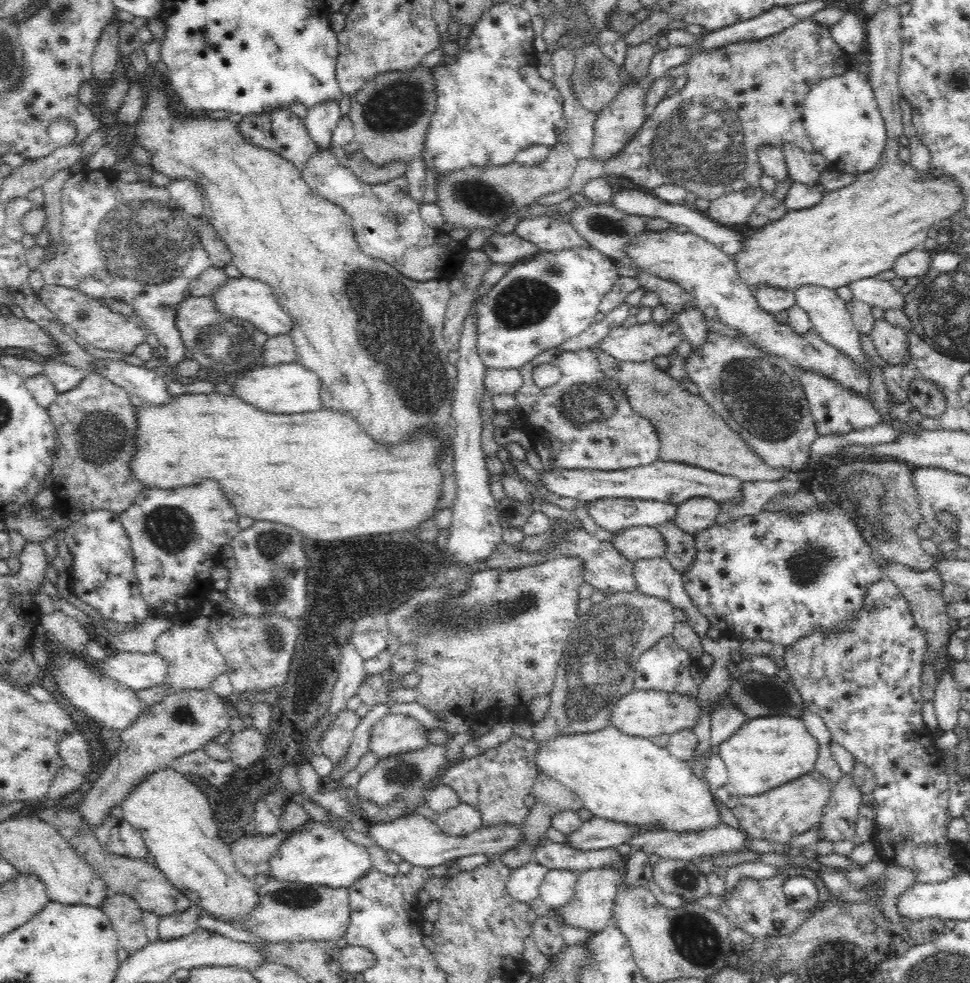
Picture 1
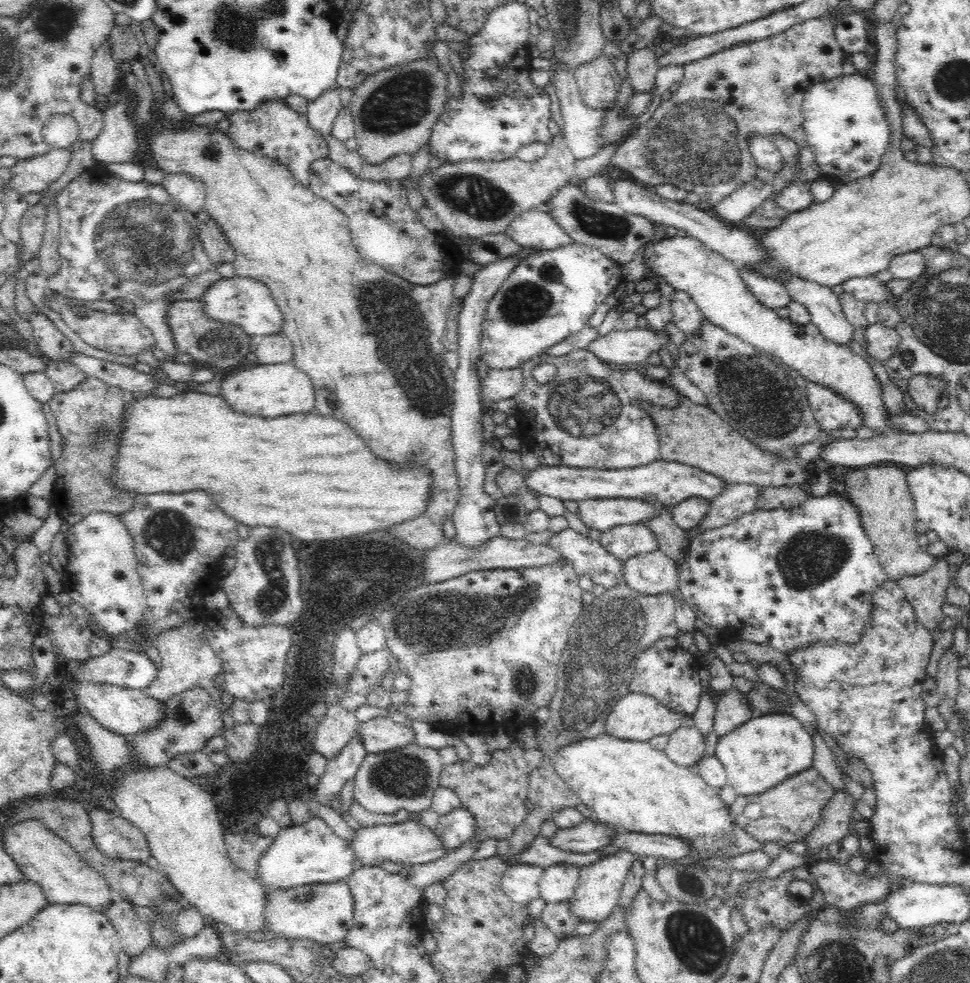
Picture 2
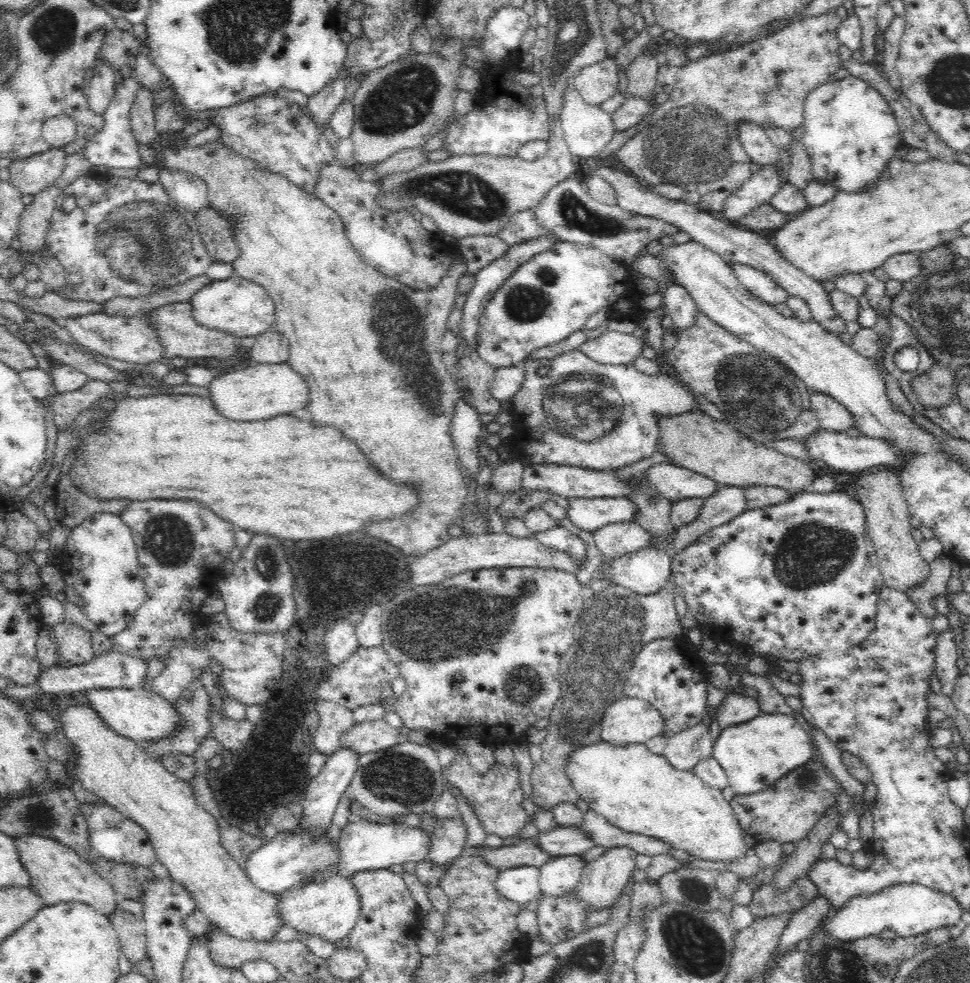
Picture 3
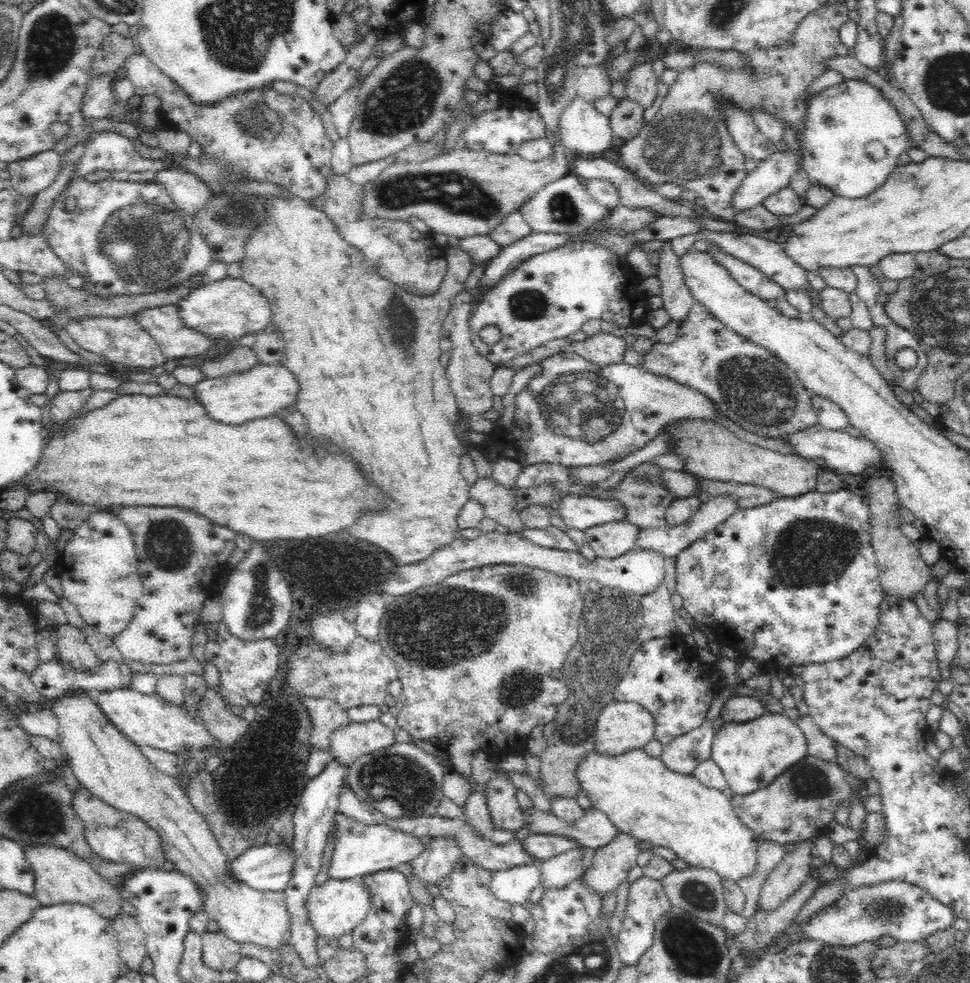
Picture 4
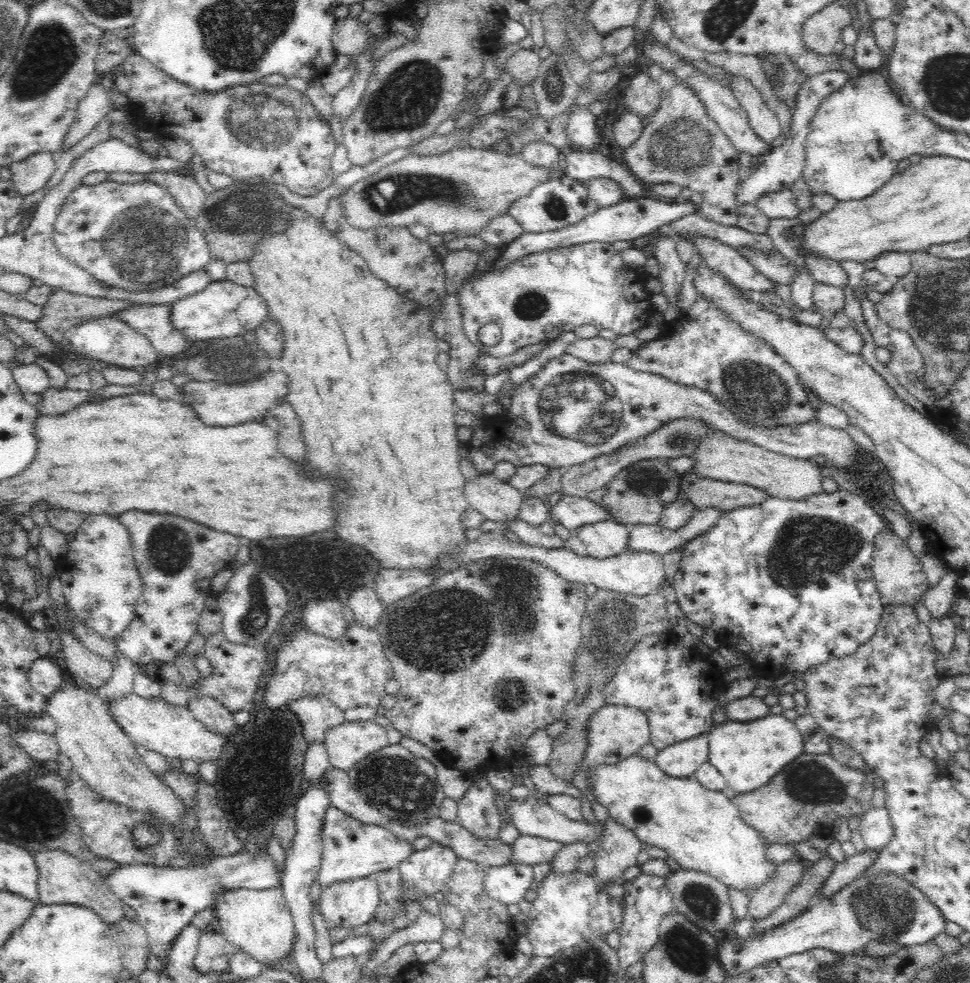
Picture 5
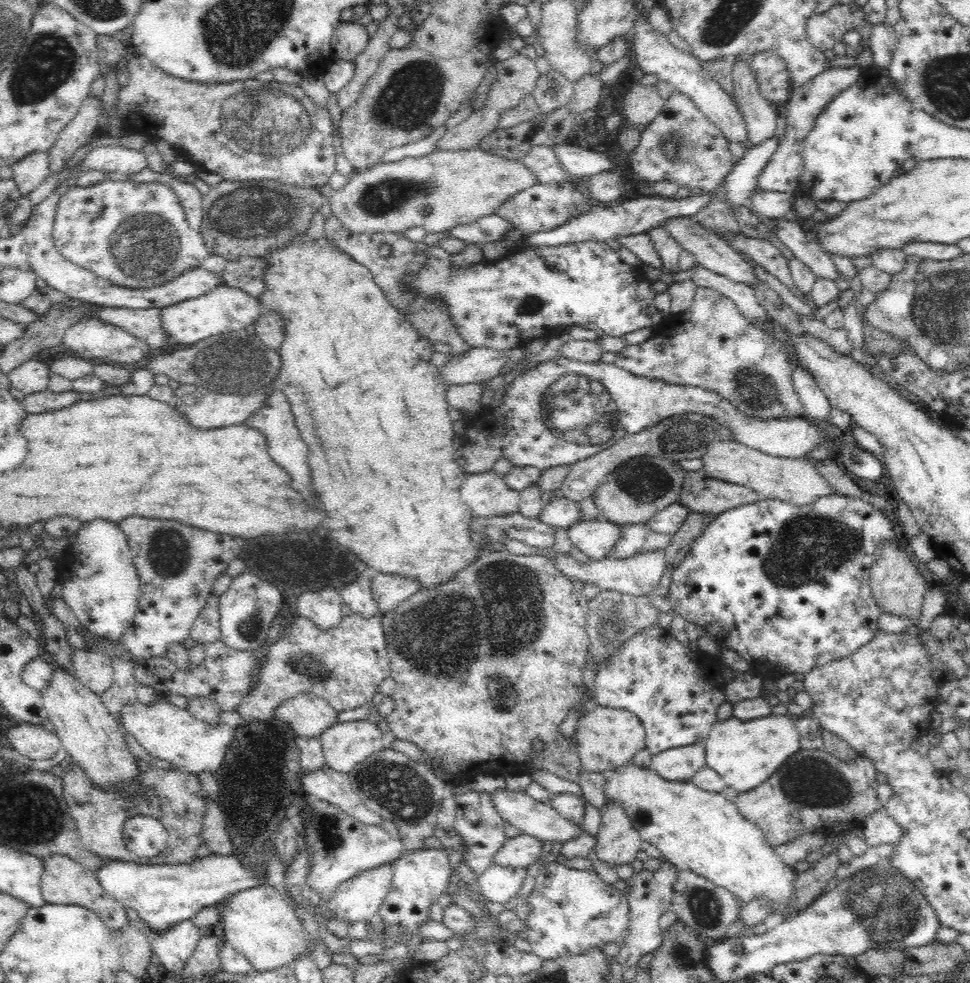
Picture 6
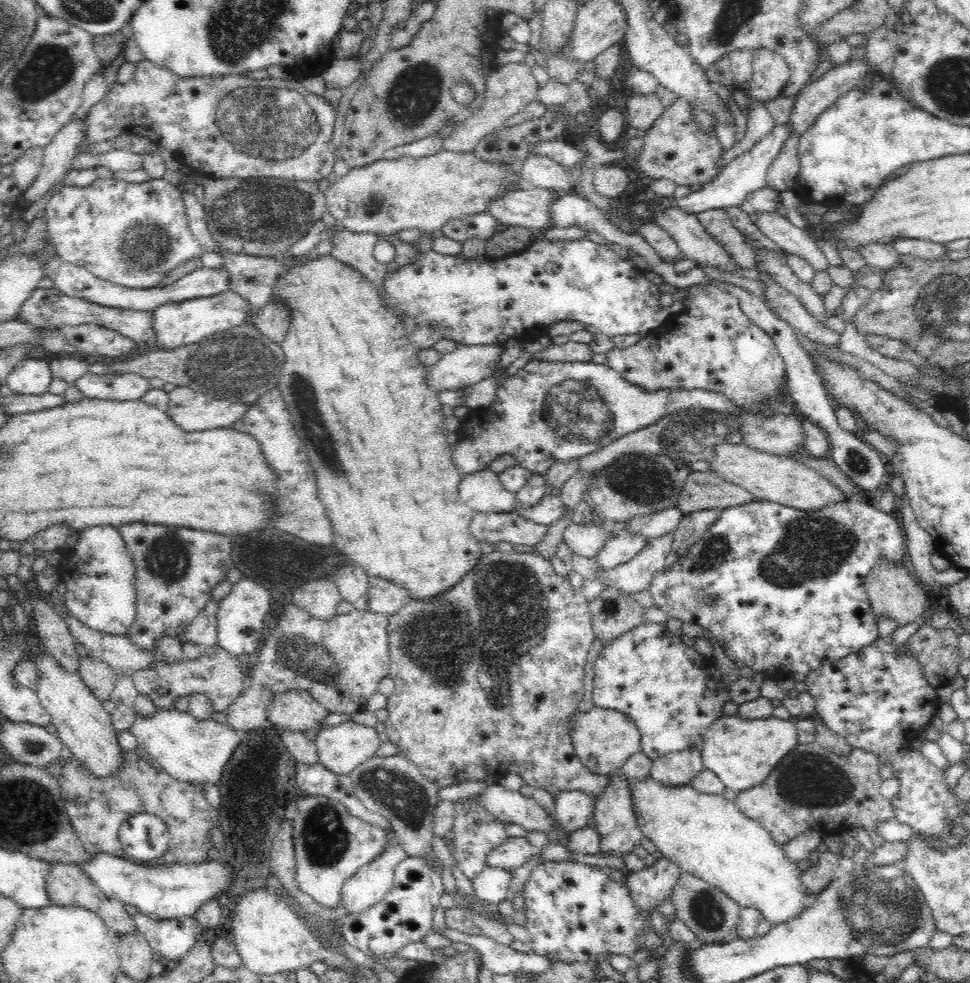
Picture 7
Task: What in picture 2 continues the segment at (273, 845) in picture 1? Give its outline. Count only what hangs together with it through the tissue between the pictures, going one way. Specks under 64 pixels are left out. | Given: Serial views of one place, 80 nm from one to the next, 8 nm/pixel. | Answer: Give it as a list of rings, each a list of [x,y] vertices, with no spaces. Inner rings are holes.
[[[238,834],[236,838],[226,838],[224,842],[230,858],[239,869],[247,873],[257,869],[258,859],[268,850],[274,838],[262,834]]]

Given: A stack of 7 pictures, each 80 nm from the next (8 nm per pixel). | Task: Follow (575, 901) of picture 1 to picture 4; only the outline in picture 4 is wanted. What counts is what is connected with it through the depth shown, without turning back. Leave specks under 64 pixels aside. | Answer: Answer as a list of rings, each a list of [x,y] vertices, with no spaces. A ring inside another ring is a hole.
[[[622,830],[608,844],[595,849],[591,867],[585,868],[584,883],[596,891],[600,897],[606,896],[609,892],[618,890],[624,881],[629,880],[628,872],[633,866],[636,866],[636,858],[640,854],[640,847],[638,847],[638,839],[631,834],[624,833]]]

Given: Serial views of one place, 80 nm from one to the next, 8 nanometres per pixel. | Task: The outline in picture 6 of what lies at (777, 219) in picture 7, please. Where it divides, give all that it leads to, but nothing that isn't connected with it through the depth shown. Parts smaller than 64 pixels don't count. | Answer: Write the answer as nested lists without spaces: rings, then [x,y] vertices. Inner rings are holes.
[[[772,219],[772,222],[775,228],[774,236],[792,251],[794,257],[811,268],[817,278],[835,282],[842,276],[834,267],[830,259],[831,254],[822,249],[818,240],[806,236],[799,220]]]

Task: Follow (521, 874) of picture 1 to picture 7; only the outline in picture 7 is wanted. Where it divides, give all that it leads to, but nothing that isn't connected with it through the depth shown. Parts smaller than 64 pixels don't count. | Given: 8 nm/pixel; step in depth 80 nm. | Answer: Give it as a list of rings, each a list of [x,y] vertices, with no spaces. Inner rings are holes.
[[[486,865],[482,872],[471,880],[474,894],[488,904],[502,902],[508,897],[512,873],[512,870],[502,870]]]

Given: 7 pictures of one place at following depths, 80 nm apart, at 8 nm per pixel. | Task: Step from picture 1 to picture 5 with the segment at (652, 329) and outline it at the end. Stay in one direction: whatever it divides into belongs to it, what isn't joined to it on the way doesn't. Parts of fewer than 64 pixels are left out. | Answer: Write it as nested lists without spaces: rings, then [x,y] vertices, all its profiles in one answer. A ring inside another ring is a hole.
[[[601,333],[594,338],[575,339],[567,345],[564,352],[592,364],[604,364],[611,361],[610,357],[616,349],[612,336]]]

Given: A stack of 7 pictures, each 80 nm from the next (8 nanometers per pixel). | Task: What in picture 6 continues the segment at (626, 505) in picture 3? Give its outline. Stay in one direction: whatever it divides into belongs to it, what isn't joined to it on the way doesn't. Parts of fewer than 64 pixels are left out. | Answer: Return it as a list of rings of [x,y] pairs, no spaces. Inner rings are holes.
[[[558,496],[545,500],[544,508],[538,520],[550,526],[565,528],[582,522],[580,519],[580,503]]]

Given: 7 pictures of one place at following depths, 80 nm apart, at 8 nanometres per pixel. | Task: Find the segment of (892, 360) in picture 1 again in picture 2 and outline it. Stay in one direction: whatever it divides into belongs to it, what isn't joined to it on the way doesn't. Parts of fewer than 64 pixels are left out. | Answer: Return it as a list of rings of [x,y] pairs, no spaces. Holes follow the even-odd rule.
[[[874,323],[864,328],[864,350],[868,356],[872,356],[878,361],[887,361],[894,356],[898,350],[900,335],[895,328],[884,327],[881,323]]]

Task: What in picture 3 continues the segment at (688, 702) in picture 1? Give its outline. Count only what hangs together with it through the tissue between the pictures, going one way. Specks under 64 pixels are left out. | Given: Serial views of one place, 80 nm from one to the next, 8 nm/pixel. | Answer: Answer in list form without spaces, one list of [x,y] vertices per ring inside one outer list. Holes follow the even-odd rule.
[[[621,696],[605,710],[599,740],[614,746],[645,744],[663,734],[664,723],[660,711],[649,702]]]

